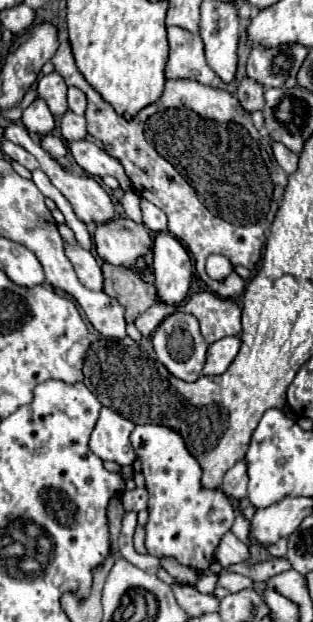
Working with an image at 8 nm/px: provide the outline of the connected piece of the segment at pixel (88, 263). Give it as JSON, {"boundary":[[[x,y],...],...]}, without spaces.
{"boundary":[[[61,224],[61,226],[59,226],[59,232],[61,232],[61,236],[63,236],[65,244],[67,244],[67,256],[69,256],[69,260],[73,262],[73,268],[75,268],[75,272],[77,272],[79,282],[81,282],[85,288],[89,288],[89,290],[103,290],[103,272],[101,272],[99,260],[97,260],[91,252],[83,250],[83,248],[75,242],[73,232],[69,230],[67,224]]]}

